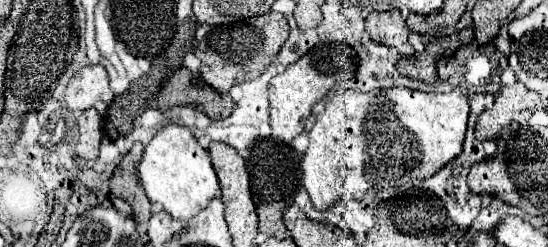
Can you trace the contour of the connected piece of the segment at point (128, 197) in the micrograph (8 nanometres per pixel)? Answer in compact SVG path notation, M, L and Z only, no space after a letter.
M137 142L125 154L125 158L121 160L115 174L109 180L111 194L115 194L115 196L119 196L131 204L133 216L139 224L149 222L149 218L151 218L151 202L147 200L143 186L139 184L139 178L137 178L137 166L141 160L141 152L143 152L143 146Z

